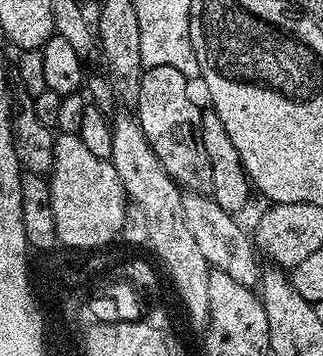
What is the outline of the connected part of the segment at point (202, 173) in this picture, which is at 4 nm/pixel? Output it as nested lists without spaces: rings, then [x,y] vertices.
[[[177,67],[147,69],[141,79],[137,116],[149,147],[153,147],[157,159],[176,185],[187,191],[207,191],[211,187],[211,168],[205,155],[205,143],[201,143],[203,109],[191,98],[187,85],[189,78],[181,75]]]

